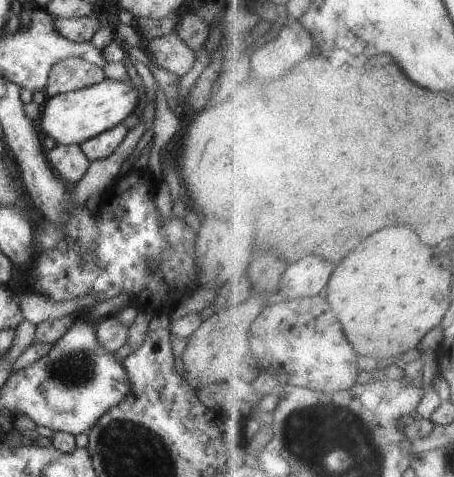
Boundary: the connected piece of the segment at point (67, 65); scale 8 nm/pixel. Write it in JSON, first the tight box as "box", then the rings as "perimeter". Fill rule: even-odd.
{"box":[42,58,106,98],"perimeter":[[[63,58],[53,64],[42,91],[46,98],[53,97],[98,84],[106,77],[105,72],[99,66],[83,58]]]}

